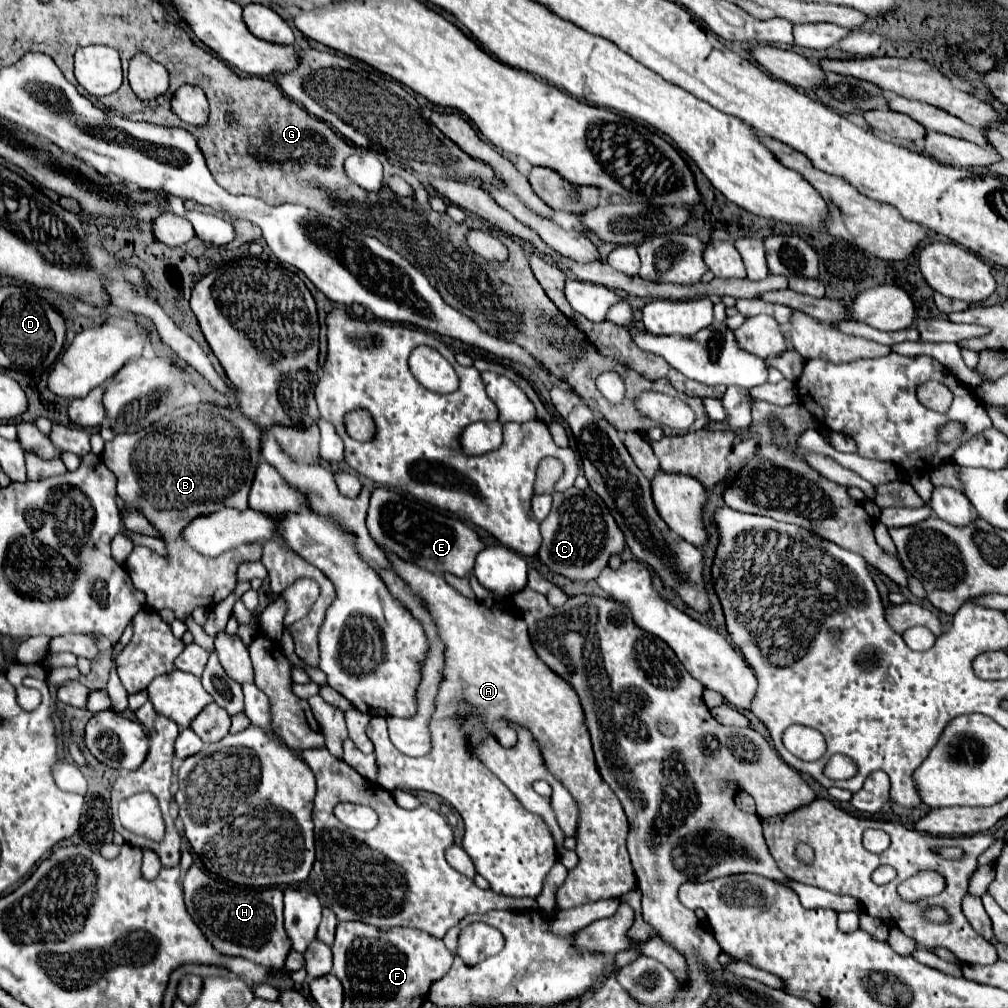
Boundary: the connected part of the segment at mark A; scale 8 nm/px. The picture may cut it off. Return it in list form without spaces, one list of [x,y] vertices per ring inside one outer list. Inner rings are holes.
[[[391,553],[391,563],[401,575],[405,583],[425,601],[429,607],[429,613],[433,615],[437,623],[437,631],[445,643],[445,679],[441,683],[439,695],[437,695],[437,709],[431,717],[431,735],[433,735],[433,749],[425,757],[407,757],[395,749],[388,733],[385,717],[373,716],[367,735],[375,745],[375,755],[379,761],[379,779],[377,783],[385,787],[387,791],[393,791],[397,787],[411,787],[411,789],[423,789],[441,795],[447,799],[463,817],[465,821],[465,837],[463,837],[463,849],[469,853],[469,857],[475,863],[475,869],[479,875],[483,875],[495,893],[511,895],[511,897],[537,897],[543,889],[543,881],[557,861],[557,851],[553,837],[545,825],[545,821],[529,811],[523,809],[517,797],[483,765],[477,757],[473,757],[467,749],[467,743],[475,745],[483,737],[487,737],[493,731],[493,723],[499,719],[511,719],[535,735],[535,739],[541,745],[545,765],[551,769],[551,773],[571,791],[579,805],[579,827],[577,827],[577,855],[579,863],[575,869],[569,871],[567,881],[557,891],[557,905],[559,909],[569,909],[575,905],[583,905],[585,901],[599,901],[599,899],[611,899],[611,897],[623,897],[631,889],[635,889],[635,873],[629,861],[629,853],[625,847],[629,823],[625,817],[625,811],[617,799],[617,795],[609,789],[609,785],[601,779],[595,755],[585,725],[585,715],[581,707],[581,699],[565,679],[557,677],[541,659],[537,659],[537,653],[533,651],[533,645],[529,643],[529,633],[525,627],[525,621],[513,613],[507,613],[499,607],[485,607],[479,601],[471,601],[463,597],[459,591],[449,587],[441,575],[429,573],[427,569],[421,569],[413,563],[405,563],[401,559],[395,559]]]

